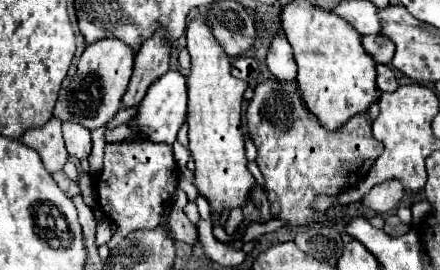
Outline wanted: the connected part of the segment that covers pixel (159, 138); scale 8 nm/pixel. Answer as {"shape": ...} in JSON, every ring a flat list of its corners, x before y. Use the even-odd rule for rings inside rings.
{"shape":[[169,70,167,74,157,78,155,84,149,86,145,98,141,100,141,104,137,108,135,122,131,122,131,130,135,130,137,134,147,136,147,140,151,140,151,142,173,144,175,138,177,138,179,126,185,122,185,114,187,114,187,86,185,86,185,78,183,78,181,72]]}

